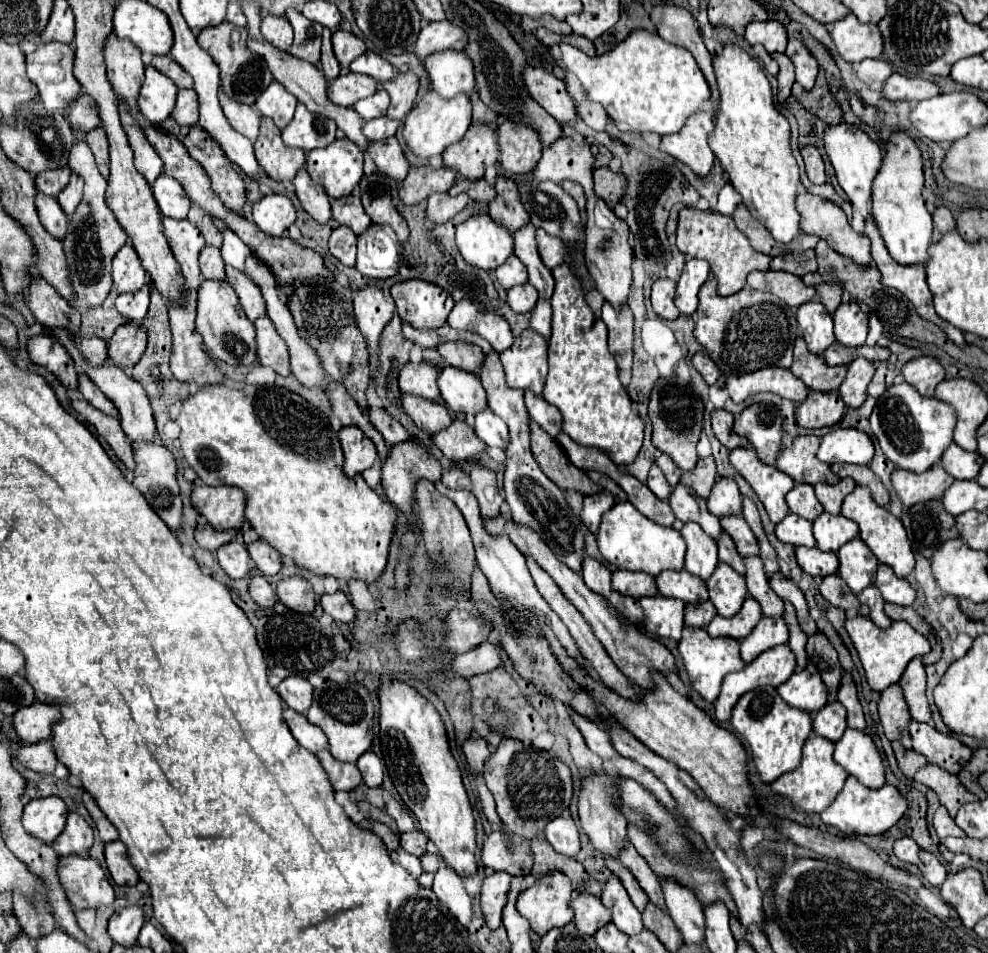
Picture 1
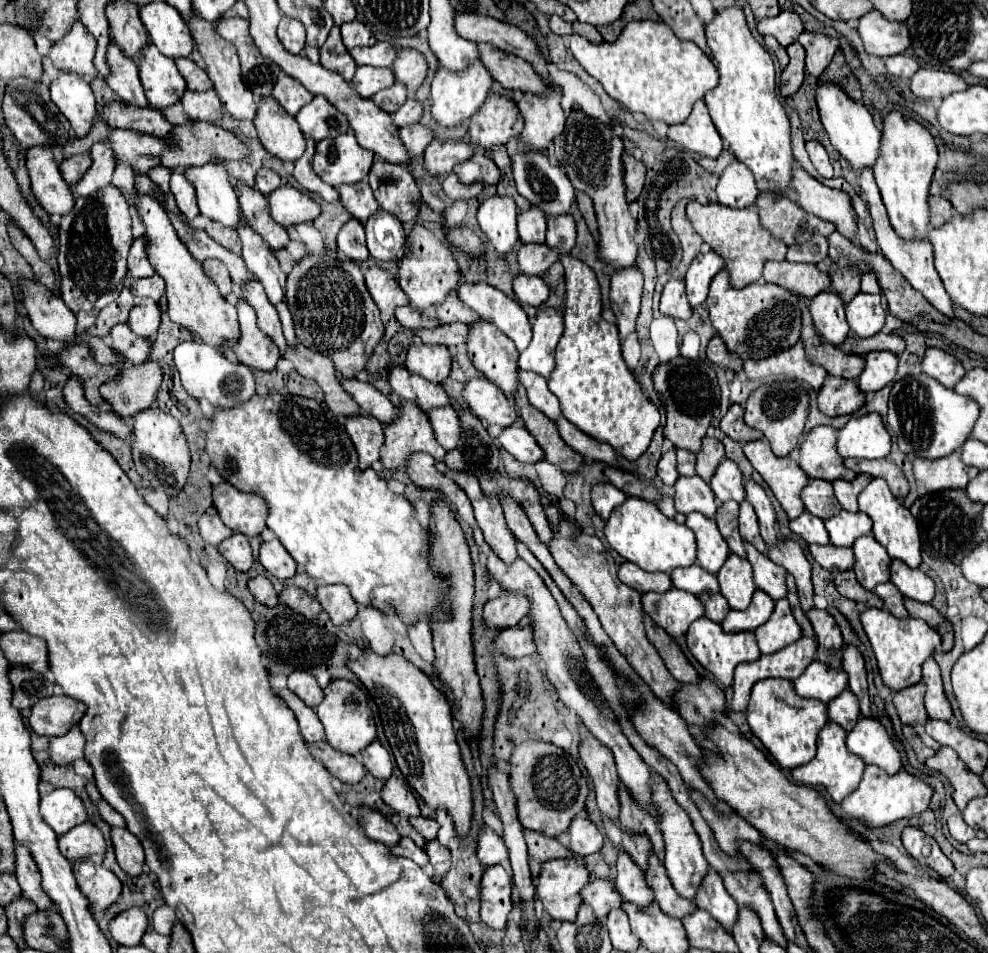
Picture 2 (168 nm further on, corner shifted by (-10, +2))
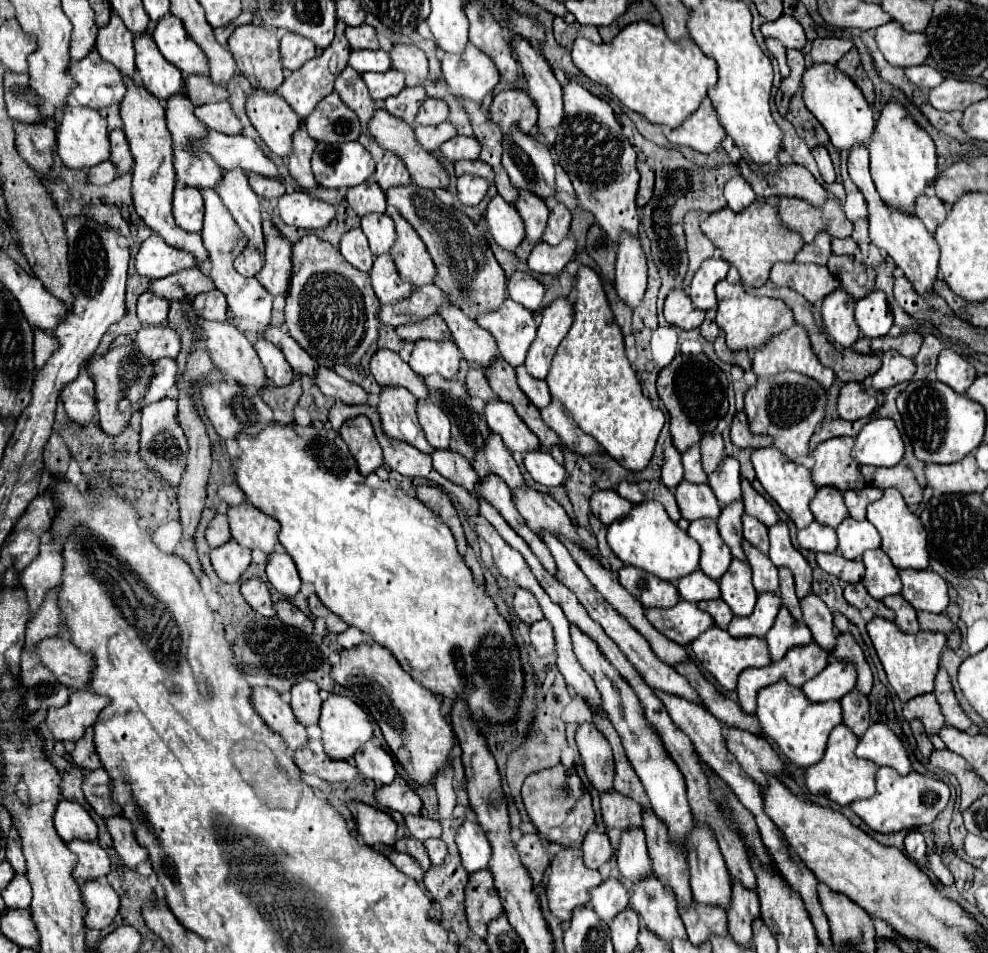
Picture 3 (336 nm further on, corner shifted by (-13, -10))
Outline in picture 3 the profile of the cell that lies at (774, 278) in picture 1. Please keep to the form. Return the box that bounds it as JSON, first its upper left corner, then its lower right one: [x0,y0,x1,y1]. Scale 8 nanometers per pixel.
[770,262,838,304]

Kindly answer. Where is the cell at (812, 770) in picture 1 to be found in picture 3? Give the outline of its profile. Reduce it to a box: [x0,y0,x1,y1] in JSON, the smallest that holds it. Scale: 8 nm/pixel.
[806,724,876,806]

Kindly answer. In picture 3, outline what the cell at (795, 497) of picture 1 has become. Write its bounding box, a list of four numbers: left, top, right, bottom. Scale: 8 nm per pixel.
[810,486,848,528]

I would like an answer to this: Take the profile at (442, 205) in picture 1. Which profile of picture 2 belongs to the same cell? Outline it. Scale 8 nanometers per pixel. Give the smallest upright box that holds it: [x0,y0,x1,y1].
[441,172,483,200]

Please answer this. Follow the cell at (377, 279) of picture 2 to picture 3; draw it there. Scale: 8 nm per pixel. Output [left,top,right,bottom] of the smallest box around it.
[370,254,412,304]

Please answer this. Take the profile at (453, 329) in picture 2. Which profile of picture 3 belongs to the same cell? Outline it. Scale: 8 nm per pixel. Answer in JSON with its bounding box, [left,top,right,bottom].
[396,316,452,342]

